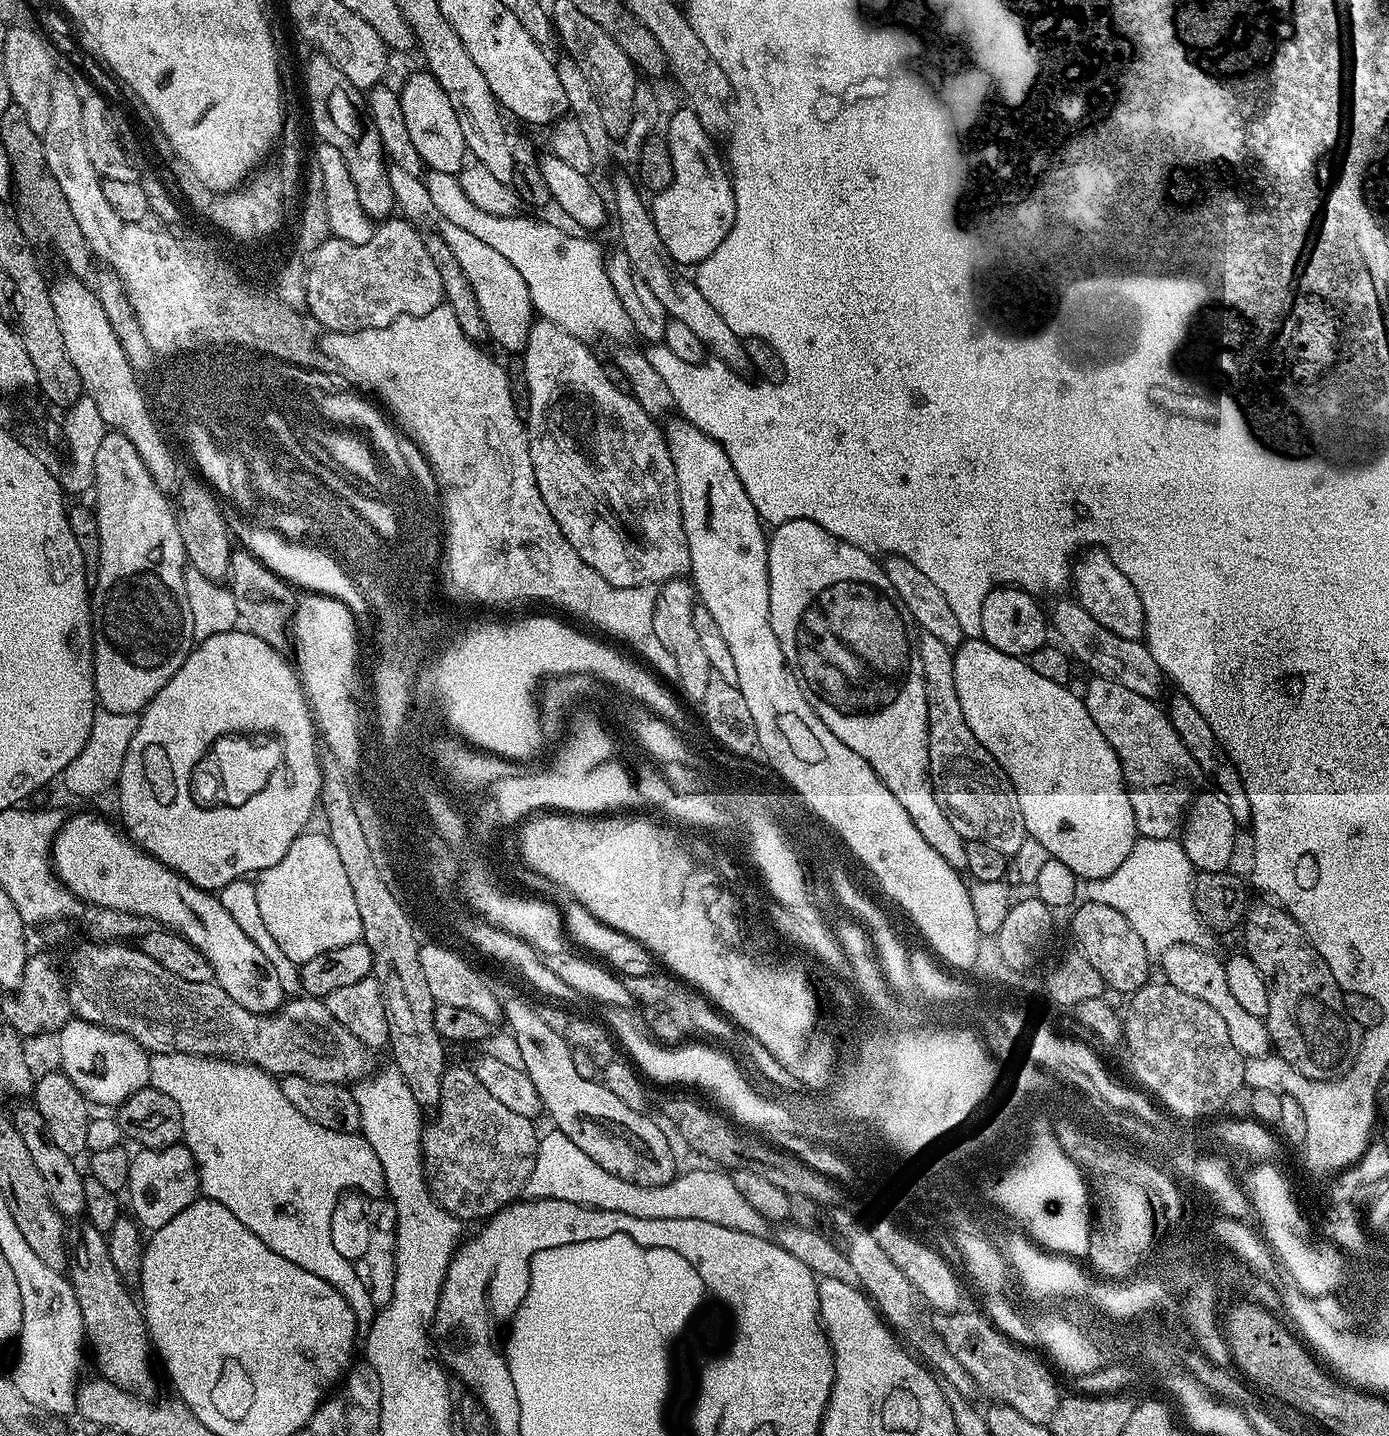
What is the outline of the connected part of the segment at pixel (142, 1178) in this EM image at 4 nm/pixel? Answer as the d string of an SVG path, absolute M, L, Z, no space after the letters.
M183 1143L171 1144L165 1148L145 1148L137 1153L132 1156L126 1196L132 1199L131 1215L137 1225L144 1230L155 1230L166 1226L174 1214L182 1214L182 1210L186 1210L186 1206L190 1206L201 1195L200 1170L191 1150L184 1147Z

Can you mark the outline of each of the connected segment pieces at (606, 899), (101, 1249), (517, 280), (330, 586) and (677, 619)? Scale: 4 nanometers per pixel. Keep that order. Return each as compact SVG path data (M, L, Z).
M536 814L519 829L518 852L529 867L546 875L550 882L560 884L594 918L637 939L660 964L669 968L666 969L673 977L684 978L692 964L710 952L711 931L704 924L696 887L693 886L697 874L688 865L688 856L682 855L680 848L675 848L672 840L667 839L661 825L656 820L643 820L640 816L643 815Z
M81 1224L76 1237L73 1235L70 1240L70 1263L66 1275L72 1284L74 1298L78 1300L78 1310L82 1312L86 1344L89 1349L92 1347L92 1356L100 1371L97 1373L134 1396L155 1397L156 1380L148 1361L150 1341L141 1305L133 1293L132 1296L128 1293L125 1277L114 1266L105 1233L98 1231L93 1224Z
M440 220L438 231L446 246L450 246L454 258L458 258L458 266L462 266L462 274L466 274L466 282L470 282L478 298L478 306L482 310L482 318L488 327L489 337L493 341L496 339L506 351L519 353L527 344L528 331L534 323L530 290L526 288L522 274L518 274L518 270L514 270L514 265L504 255L498 254L498 250L486 246L486 242L474 238L474 234L454 226L454 222Z
M232 518L228 520L228 531L239 543L240 540L244 543L241 545L249 554L258 558L272 573L287 580L289 584L297 587L312 586L313 593L342 602L357 618L369 615L365 593L352 580L349 569L335 555L332 557L330 553L323 552L320 548L311 548L313 546L311 543L288 539L272 526L263 528L260 524L247 524L244 520Z
M691 579L667 580L665 584L659 585L654 614L654 634L658 634L662 646L666 646L670 654L674 654L675 675L680 676L683 699L702 702L706 698L706 686L714 673L706 659L705 651L698 642L698 633L694 630L694 610L697 603L696 589Z

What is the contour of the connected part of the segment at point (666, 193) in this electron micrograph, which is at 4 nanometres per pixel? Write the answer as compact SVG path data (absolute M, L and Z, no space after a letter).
M691 106L683 107L666 120L666 139L670 158L674 158L674 182L651 197L650 207L658 235L676 263L695 266L710 258L722 246L726 234L730 234L736 217L736 199L729 169L712 145L714 138L698 122L696 111Z

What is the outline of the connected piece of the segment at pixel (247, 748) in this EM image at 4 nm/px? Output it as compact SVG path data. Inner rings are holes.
M258 730L224 731L214 734L210 746L195 762L195 779L204 788L221 788L221 792L195 793L197 804L201 806L220 806L237 808L250 798L255 798L258 790L270 782L274 770L284 761L285 747L281 744L278 731Z

